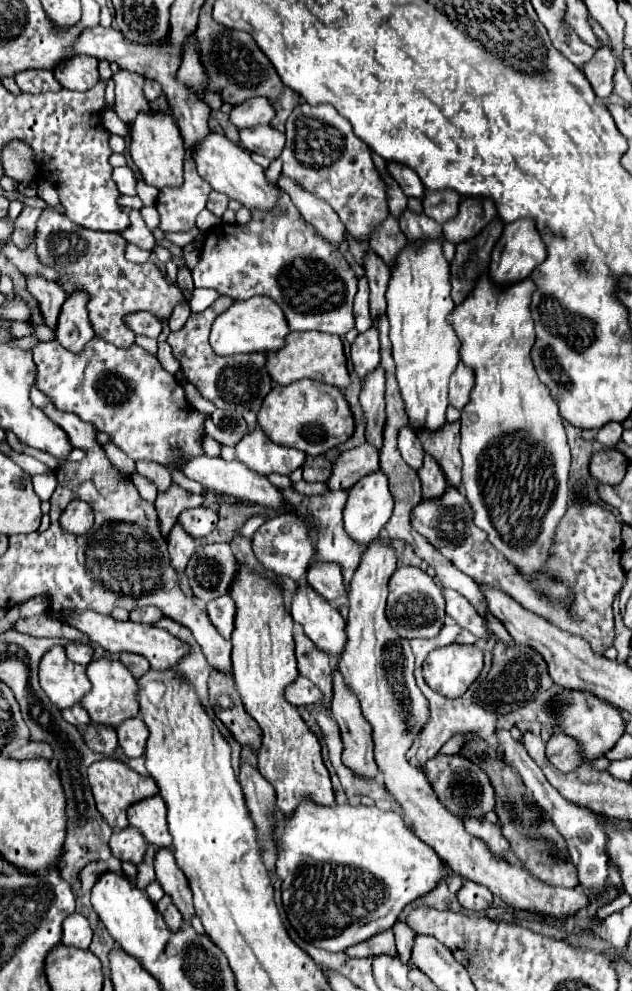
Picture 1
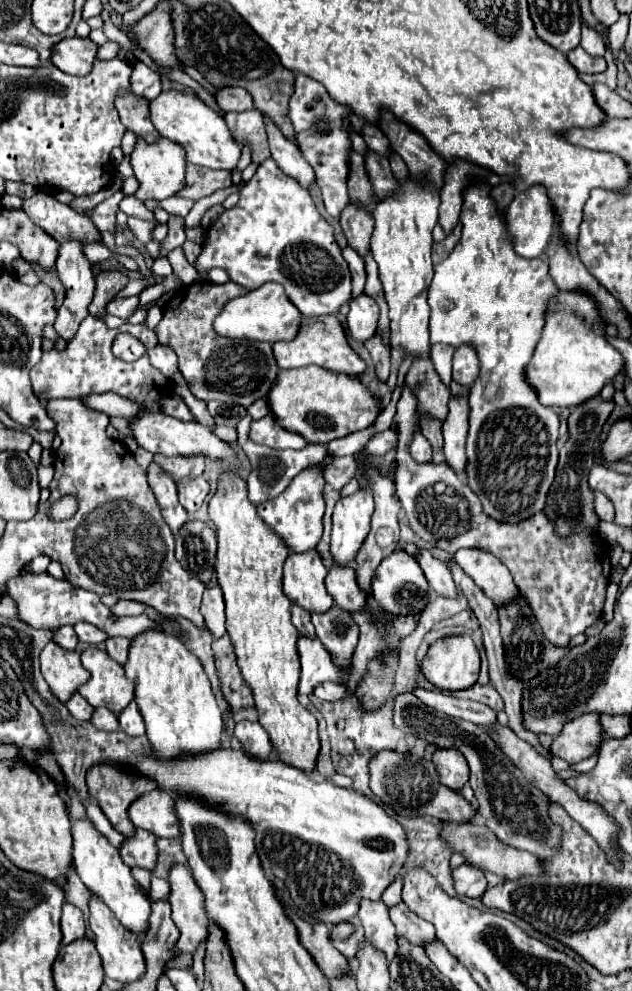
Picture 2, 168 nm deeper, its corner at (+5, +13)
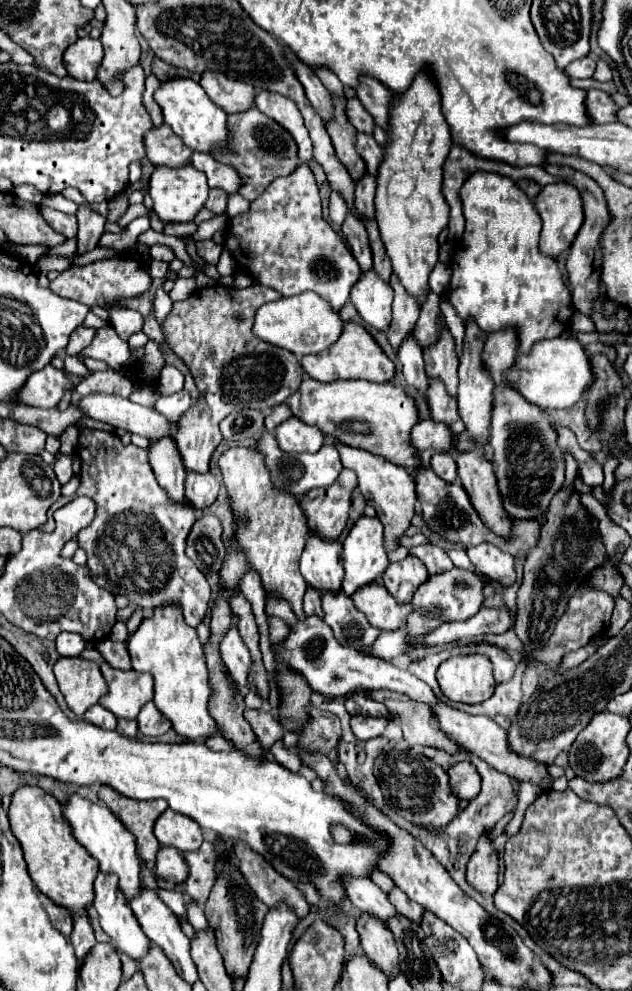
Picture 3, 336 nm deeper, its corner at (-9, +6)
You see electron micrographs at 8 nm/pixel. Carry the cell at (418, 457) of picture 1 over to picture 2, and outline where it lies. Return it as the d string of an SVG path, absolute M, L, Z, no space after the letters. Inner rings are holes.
M415 431L415 433L413 433L409 451L411 451L411 457L413 457L417 463L429 463L429 461L431 461L431 445L429 445L429 441L421 435L421 431Z

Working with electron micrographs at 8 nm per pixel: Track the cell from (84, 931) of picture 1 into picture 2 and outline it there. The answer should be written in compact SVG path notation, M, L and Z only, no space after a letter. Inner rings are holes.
M65 901L63 905L63 915L61 915L61 933L63 933L63 945L81 939L85 935L85 921L83 921L83 911L75 907L73 903Z

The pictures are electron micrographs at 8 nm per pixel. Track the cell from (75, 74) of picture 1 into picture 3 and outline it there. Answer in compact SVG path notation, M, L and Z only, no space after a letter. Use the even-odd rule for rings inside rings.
M89 36L79 38L65 50L65 68L75 80L95 80L95 72L99 68L99 60L103 58L103 46L99 40Z

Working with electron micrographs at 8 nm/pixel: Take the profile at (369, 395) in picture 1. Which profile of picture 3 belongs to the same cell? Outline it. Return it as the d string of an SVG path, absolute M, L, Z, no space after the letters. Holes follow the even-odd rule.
M391 274L389 284L395 290L395 300L393 300L393 320L389 324L387 336L389 336L391 346L397 350L399 344L403 342L403 336L407 336L407 332L413 330L413 326L419 318L419 300L405 292L405 288L401 286L401 282L395 274Z

